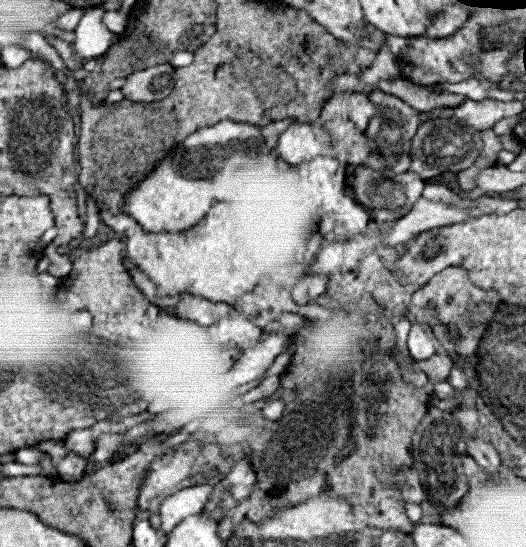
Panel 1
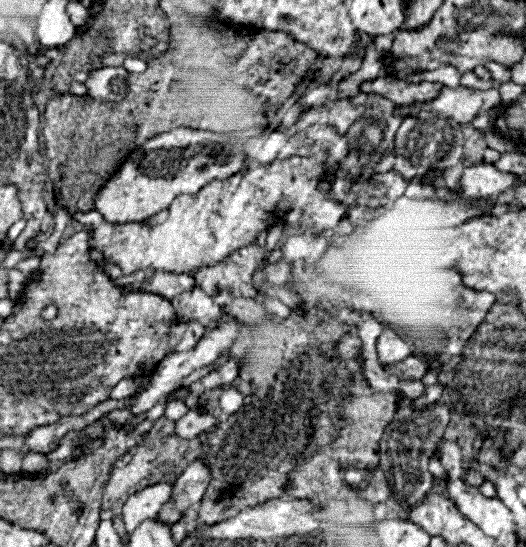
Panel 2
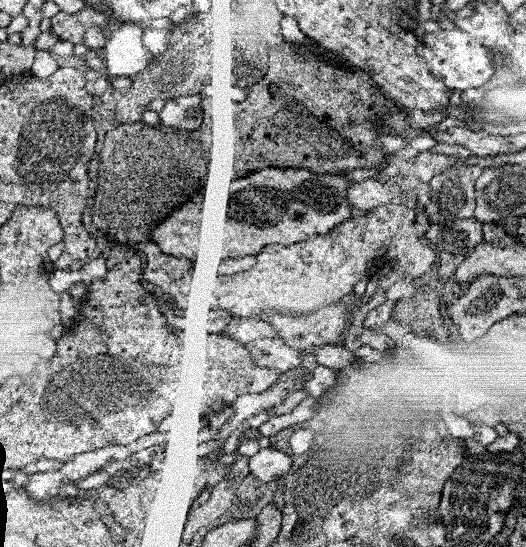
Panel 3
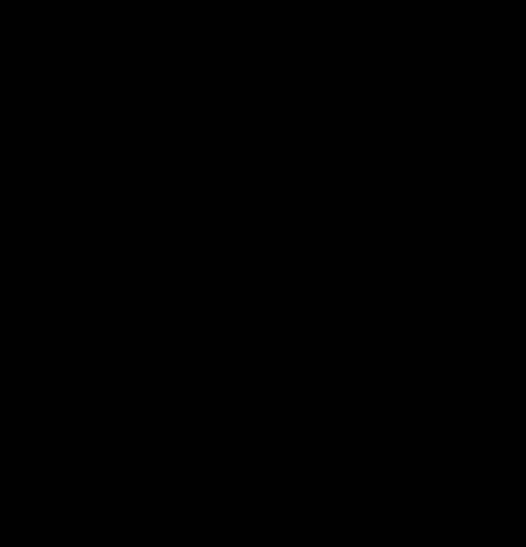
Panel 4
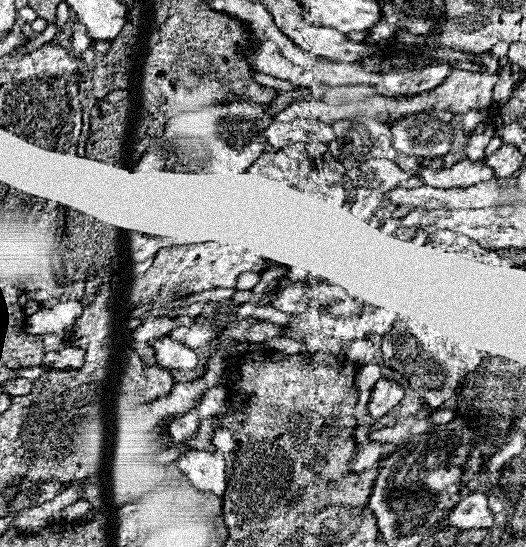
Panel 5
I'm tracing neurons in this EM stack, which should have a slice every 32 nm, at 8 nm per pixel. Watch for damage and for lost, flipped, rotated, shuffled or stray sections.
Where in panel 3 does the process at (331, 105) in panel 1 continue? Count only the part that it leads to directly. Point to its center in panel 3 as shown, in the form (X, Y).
(425, 166)

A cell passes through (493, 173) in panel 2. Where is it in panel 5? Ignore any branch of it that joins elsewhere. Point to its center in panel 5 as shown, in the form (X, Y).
(464, 175)

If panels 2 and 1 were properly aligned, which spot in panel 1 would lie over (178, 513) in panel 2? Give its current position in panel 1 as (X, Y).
(223, 513)

